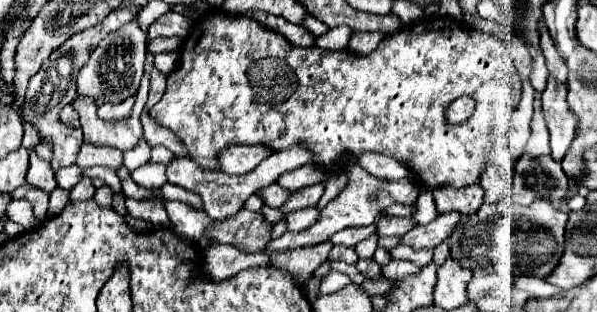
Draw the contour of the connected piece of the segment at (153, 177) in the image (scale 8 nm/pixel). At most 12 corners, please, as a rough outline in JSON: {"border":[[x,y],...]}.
{"border":[[148,162],[134,170],[144,188],[158,190],[168,182],[166,166]]}

